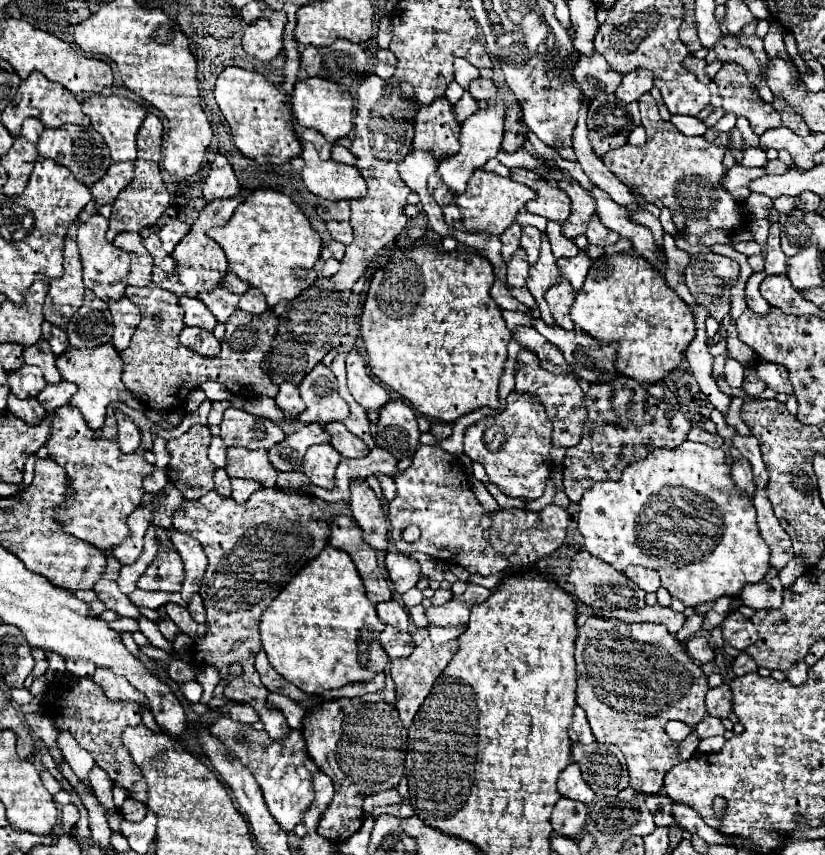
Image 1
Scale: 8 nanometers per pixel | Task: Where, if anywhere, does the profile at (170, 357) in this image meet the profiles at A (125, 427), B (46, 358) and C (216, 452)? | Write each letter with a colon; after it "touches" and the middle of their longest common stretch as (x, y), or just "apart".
A: apart
B: apart
C: apart

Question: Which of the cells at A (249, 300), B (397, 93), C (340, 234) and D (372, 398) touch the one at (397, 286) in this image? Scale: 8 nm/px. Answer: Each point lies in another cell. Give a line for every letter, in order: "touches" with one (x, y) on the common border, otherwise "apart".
A: apart
B: touches (383, 247)
C: apart
D: touches (374, 375)

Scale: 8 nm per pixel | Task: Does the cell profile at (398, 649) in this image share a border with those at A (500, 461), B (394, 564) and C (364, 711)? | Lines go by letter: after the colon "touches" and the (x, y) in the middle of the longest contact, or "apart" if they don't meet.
A: apart
B: apart
C: apart

